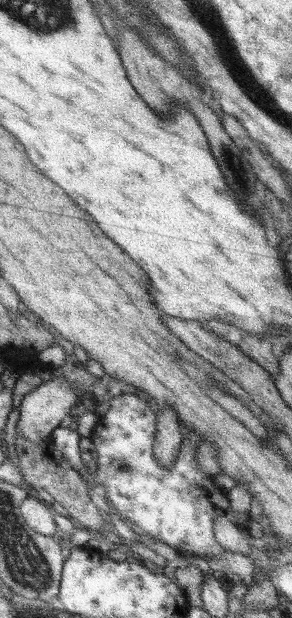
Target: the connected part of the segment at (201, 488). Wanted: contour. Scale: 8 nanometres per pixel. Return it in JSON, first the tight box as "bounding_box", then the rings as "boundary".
{"bounding_box":[90,394,258,581],"boundary":[[[134,394],[116,396],[110,400],[110,410],[104,416],[99,416],[96,427],[90,434],[90,440],[98,452],[98,480],[106,490],[106,498],[114,504],[119,512],[140,527],[142,531],[152,535],[155,539],[168,544],[183,553],[190,553],[206,559],[217,558],[218,568],[224,570],[234,580],[253,581],[258,578],[258,565],[243,553],[224,550],[213,536],[213,524],[216,517],[226,517],[234,526],[246,529],[248,520],[238,520],[233,512],[227,495],[222,492],[212,476],[202,473],[196,460],[198,447],[192,440],[183,439],[178,457],[170,468],[163,468],[154,461],[155,414],[146,400]]]}

